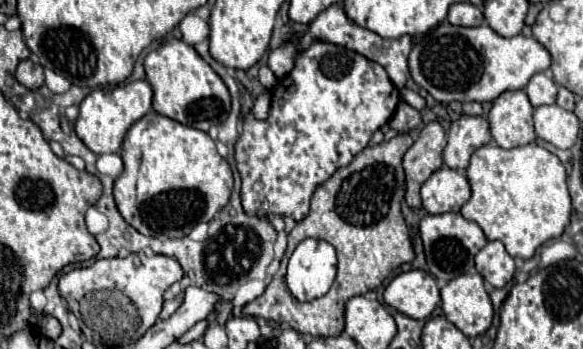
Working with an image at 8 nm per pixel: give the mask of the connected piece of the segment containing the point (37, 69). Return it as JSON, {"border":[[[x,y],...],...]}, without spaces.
{"border":[[[26,59],[26,61],[20,61],[16,69],[16,79],[28,89],[40,89],[44,85],[44,71],[40,65]]]}

